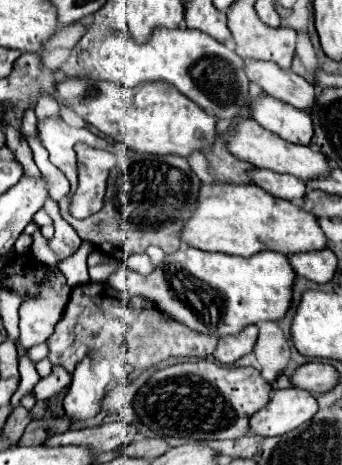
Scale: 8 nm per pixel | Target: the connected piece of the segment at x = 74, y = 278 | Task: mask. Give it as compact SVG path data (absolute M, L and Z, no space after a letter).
M82 244L80 250L78 250L74 256L70 256L70 258L66 258L64 262L58 264L58 268L62 270L62 274L66 276L66 280L68 280L68 284L70 284L72 288L90 282L90 278L88 278L88 266L86 266L88 254L90 254L90 246Z

